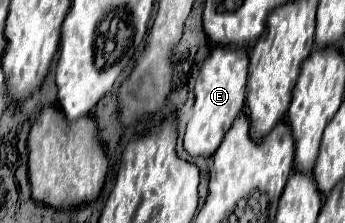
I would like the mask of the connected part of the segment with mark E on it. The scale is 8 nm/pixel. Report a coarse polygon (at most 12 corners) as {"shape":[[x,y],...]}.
{"shape":[[214,46],[194,84],[190,156],[216,152],[244,106],[248,52]]}

